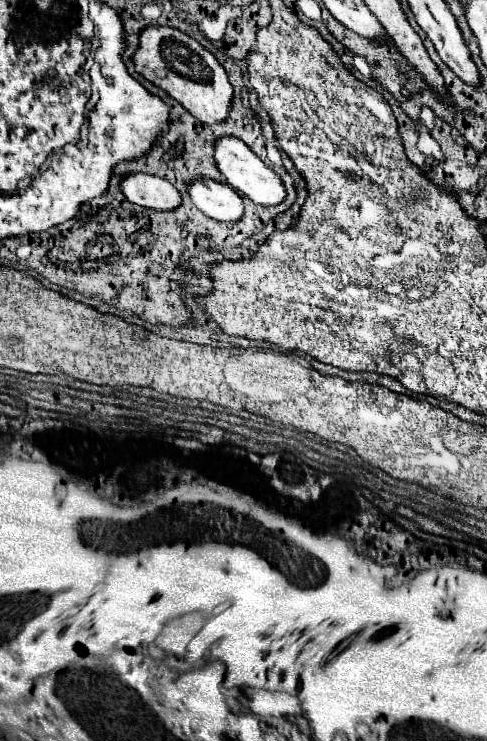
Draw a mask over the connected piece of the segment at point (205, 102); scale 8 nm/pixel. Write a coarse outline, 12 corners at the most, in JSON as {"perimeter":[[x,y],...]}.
{"perimeter":[[173,27],[139,33],[139,75],[203,123],[227,117],[221,63]]}

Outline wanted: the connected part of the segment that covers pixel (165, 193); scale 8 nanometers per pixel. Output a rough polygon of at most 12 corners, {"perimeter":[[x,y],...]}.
{"perimeter":[[125,175],[119,187],[127,201],[171,211],[179,191],[161,177]]}

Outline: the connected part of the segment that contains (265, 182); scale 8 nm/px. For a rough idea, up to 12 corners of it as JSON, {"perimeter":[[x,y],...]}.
{"perimeter":[[217,137],[227,183],[259,205],[285,199],[281,179],[241,139]]}

